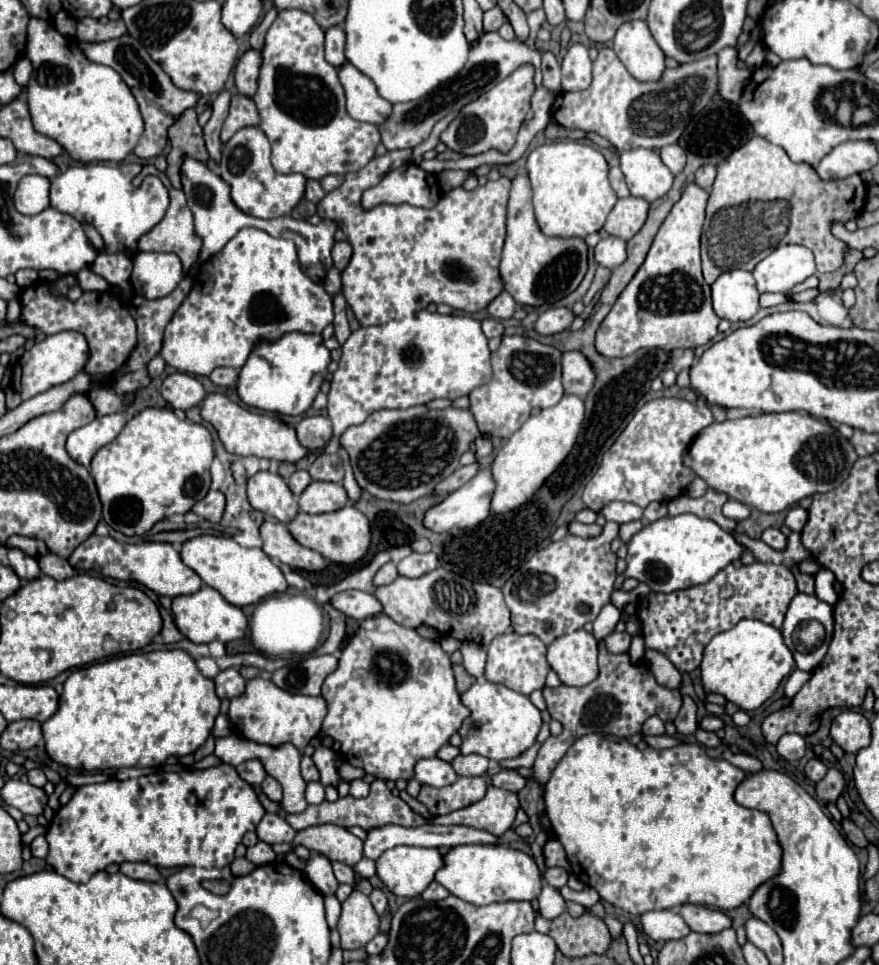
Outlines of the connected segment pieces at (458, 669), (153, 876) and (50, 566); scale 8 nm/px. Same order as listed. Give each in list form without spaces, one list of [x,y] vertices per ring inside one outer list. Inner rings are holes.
[[[454,665],[454,675],[456,675],[456,685],[458,685],[460,693],[468,691],[476,683],[476,679],[472,675],[468,675],[462,665]]]
[[[122,863],[120,873],[128,875],[130,879],[140,879],[140,881],[160,881],[158,869],[150,863]]]
[[[46,553],[44,557],[40,557],[40,569],[42,569],[44,575],[48,575],[52,579],[58,579],[58,581],[68,579],[76,573],[64,557],[58,557],[54,553]]]

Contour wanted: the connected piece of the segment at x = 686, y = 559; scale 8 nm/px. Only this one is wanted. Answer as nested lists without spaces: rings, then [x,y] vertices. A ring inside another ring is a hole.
[[[690,513],[676,517],[662,517],[638,531],[628,543],[626,571],[616,577],[622,585],[626,579],[646,583],[656,593],[672,593],[710,581],[720,569],[734,559],[740,559],[744,547],[714,521]]]

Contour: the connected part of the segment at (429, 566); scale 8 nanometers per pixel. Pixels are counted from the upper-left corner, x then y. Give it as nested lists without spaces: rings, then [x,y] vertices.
[[[412,553],[404,557],[396,567],[404,577],[422,577],[438,567],[438,557],[434,553]]]

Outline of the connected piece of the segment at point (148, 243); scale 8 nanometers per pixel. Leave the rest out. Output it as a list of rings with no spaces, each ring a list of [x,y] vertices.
[[[144,165],[144,167],[142,167],[142,171],[134,177],[133,184],[138,187],[146,175],[156,175],[156,177],[160,177],[160,179],[166,183],[166,187],[170,189],[170,209],[166,211],[166,215],[164,215],[162,223],[158,223],[158,227],[154,227],[154,231],[150,231],[150,235],[144,235],[144,237],[140,239],[138,249],[140,249],[140,251],[170,251],[170,253],[176,253],[176,255],[180,257],[182,265],[184,265],[184,271],[190,271],[190,267],[192,267],[192,265],[196,263],[196,259],[198,259],[198,253],[200,253],[202,241],[200,241],[200,239],[198,239],[198,235],[194,233],[192,213],[190,213],[190,209],[186,207],[184,191],[174,189],[174,187],[170,185],[168,177],[166,177],[164,173],[160,173],[160,171],[156,171],[156,167],[154,167],[154,165]]]

